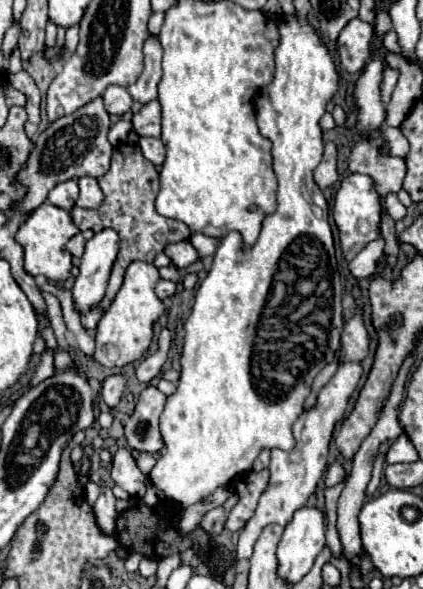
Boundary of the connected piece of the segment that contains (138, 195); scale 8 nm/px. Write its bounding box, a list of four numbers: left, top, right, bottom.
[71,144,191,302]

